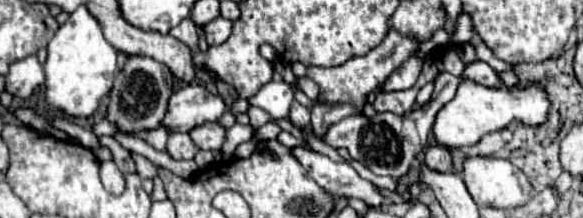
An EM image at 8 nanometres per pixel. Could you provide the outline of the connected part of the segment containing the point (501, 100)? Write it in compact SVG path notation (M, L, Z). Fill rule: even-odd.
M464 80L458 86L456 96L438 112L432 130L438 144L448 148L460 148L460 146L472 146L482 136L496 130L504 130L512 122L518 122L524 126L540 126L542 122L546 122L548 114L550 114L550 98L542 90L542 86L538 86L536 82L524 88L506 88L506 86L488 88L488 86Z

